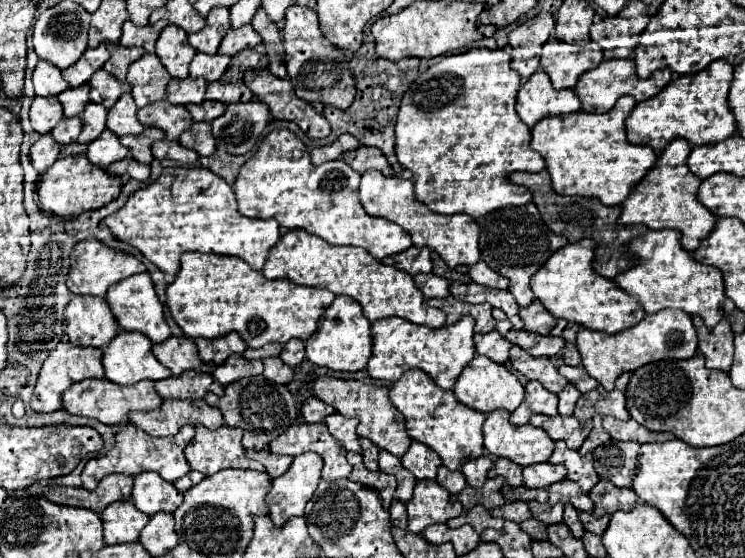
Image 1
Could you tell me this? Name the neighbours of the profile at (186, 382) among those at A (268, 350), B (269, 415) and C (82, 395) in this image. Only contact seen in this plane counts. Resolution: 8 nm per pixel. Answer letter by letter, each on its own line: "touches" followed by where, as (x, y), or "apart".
A: apart
B: touches (215, 393)
C: touches (157, 391)

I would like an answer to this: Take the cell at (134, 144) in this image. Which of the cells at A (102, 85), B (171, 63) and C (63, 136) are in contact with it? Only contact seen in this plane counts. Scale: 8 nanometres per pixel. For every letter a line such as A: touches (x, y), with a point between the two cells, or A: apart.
A: apart
B: apart
C: apart

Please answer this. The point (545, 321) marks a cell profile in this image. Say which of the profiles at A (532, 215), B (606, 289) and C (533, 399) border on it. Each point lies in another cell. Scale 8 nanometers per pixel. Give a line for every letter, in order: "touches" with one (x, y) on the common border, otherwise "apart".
A: touches (527, 306)
B: touches (545, 307)
C: apart

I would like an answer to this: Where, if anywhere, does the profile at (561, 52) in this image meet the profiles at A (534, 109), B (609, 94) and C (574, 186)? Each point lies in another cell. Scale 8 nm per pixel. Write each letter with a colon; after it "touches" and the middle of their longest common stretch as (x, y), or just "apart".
A: touches (551, 81)
B: touches (585, 73)
C: apart

